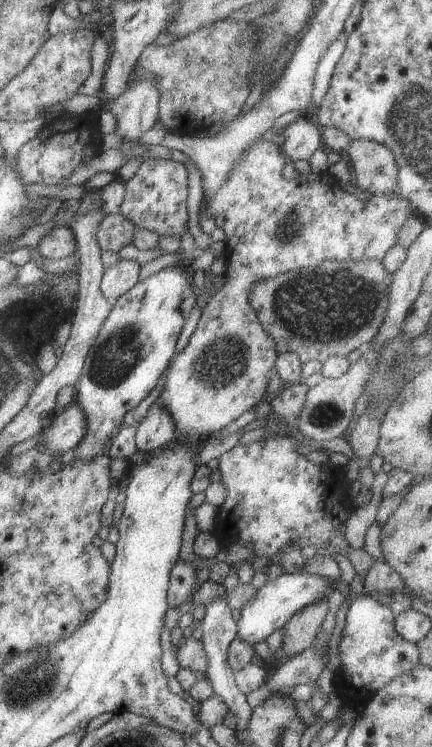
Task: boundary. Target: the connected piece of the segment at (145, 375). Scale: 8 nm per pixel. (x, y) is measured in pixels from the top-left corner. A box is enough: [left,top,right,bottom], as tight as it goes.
[74,264,197,461]

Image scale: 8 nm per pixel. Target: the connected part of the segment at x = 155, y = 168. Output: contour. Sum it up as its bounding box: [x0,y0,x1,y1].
[122,159,188,236]

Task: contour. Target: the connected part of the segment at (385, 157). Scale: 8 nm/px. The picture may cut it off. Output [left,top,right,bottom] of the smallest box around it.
[345,139,398,195]

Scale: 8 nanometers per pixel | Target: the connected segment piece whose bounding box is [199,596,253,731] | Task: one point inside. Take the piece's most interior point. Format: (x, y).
(219, 628)

